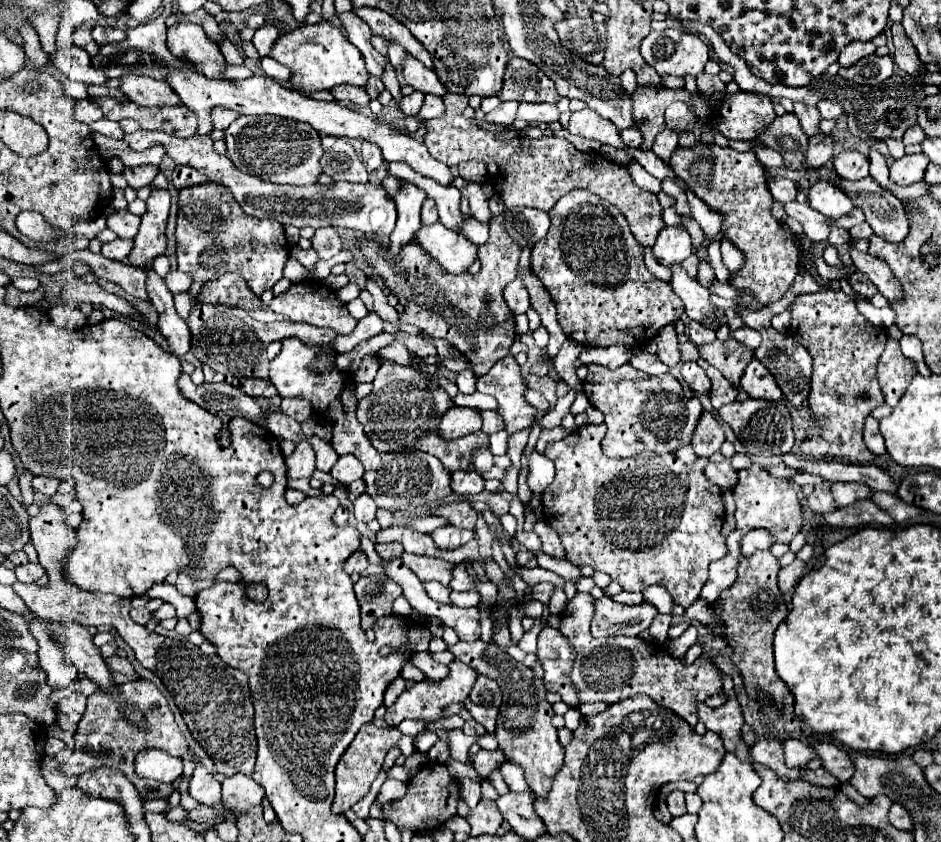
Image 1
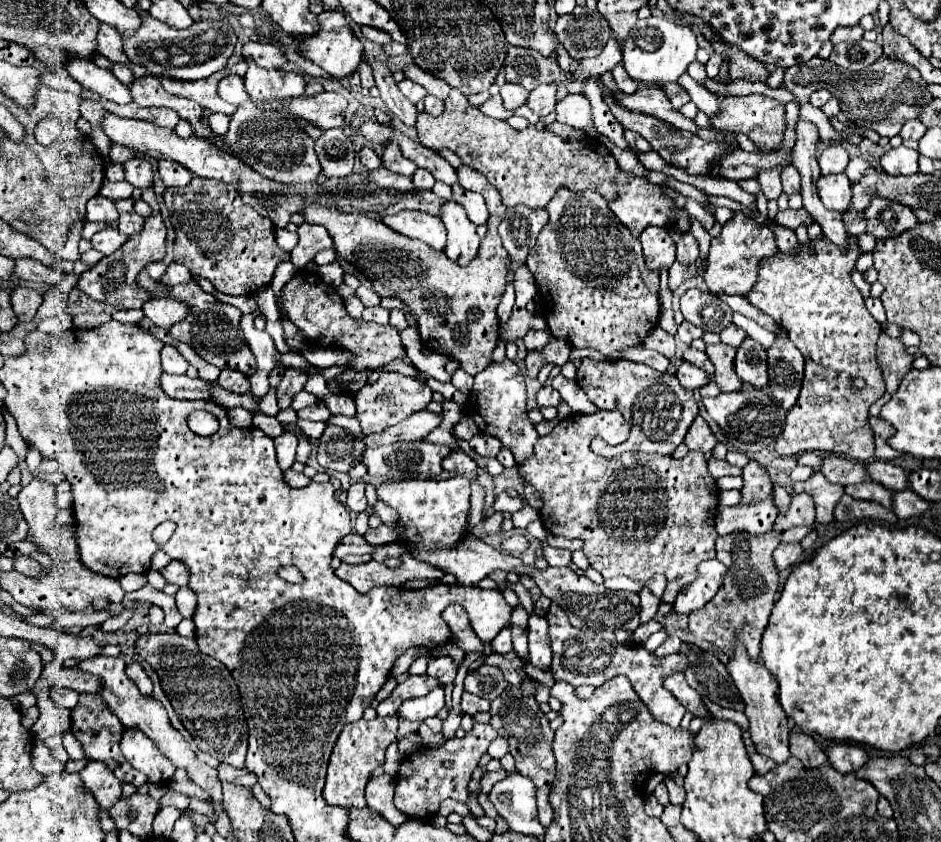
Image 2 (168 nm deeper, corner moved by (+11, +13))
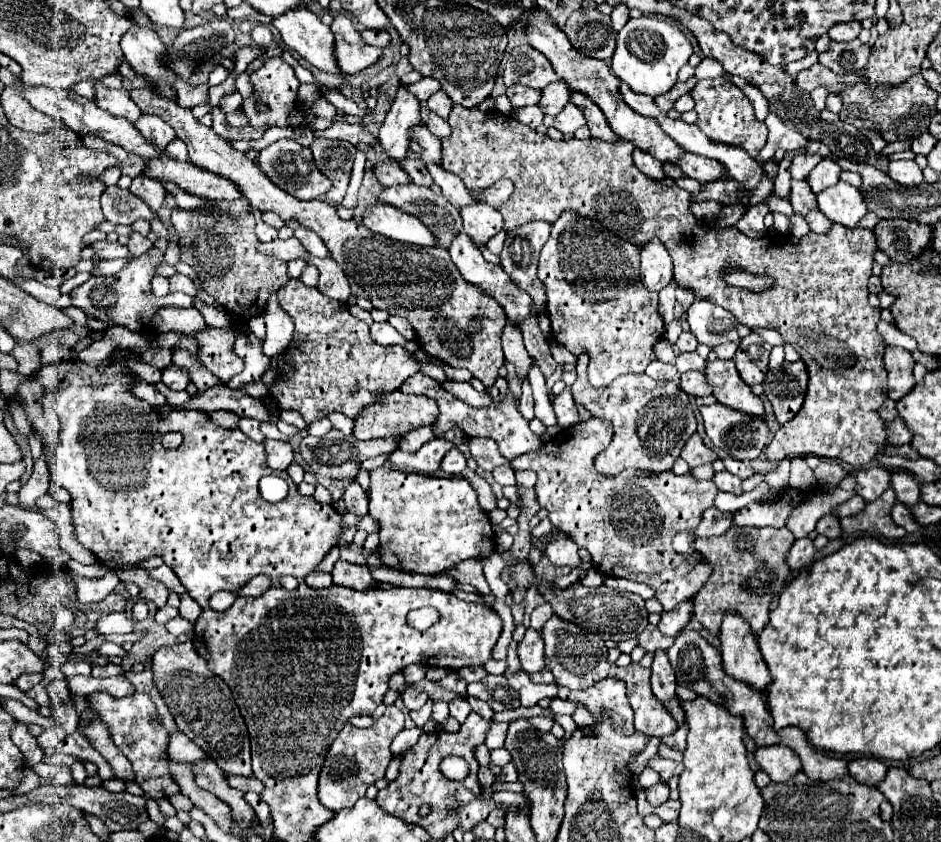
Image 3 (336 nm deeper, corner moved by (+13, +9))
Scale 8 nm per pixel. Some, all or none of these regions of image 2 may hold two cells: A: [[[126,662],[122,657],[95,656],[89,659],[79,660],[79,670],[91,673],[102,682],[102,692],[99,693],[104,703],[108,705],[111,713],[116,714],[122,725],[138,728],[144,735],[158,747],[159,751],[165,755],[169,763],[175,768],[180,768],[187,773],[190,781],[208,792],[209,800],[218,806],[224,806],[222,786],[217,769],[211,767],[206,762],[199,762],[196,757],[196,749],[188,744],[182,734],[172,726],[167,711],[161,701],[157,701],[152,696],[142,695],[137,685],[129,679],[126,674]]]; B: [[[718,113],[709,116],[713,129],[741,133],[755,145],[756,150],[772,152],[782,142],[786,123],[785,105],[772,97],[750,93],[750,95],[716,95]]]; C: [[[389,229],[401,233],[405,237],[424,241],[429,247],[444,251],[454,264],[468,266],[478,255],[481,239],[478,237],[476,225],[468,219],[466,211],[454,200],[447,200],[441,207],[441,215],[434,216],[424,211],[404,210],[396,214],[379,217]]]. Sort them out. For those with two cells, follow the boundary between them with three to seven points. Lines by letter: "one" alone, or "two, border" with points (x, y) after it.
A: one
B: one
C: two, border (439, 216), (446, 231), (446, 241), (443, 250)

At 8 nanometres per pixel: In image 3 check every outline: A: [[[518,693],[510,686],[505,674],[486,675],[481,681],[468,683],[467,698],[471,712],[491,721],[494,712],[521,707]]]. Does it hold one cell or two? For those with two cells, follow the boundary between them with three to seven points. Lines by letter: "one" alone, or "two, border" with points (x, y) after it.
A: two, border (467, 696), (470, 695), (483, 700), (493, 712)

